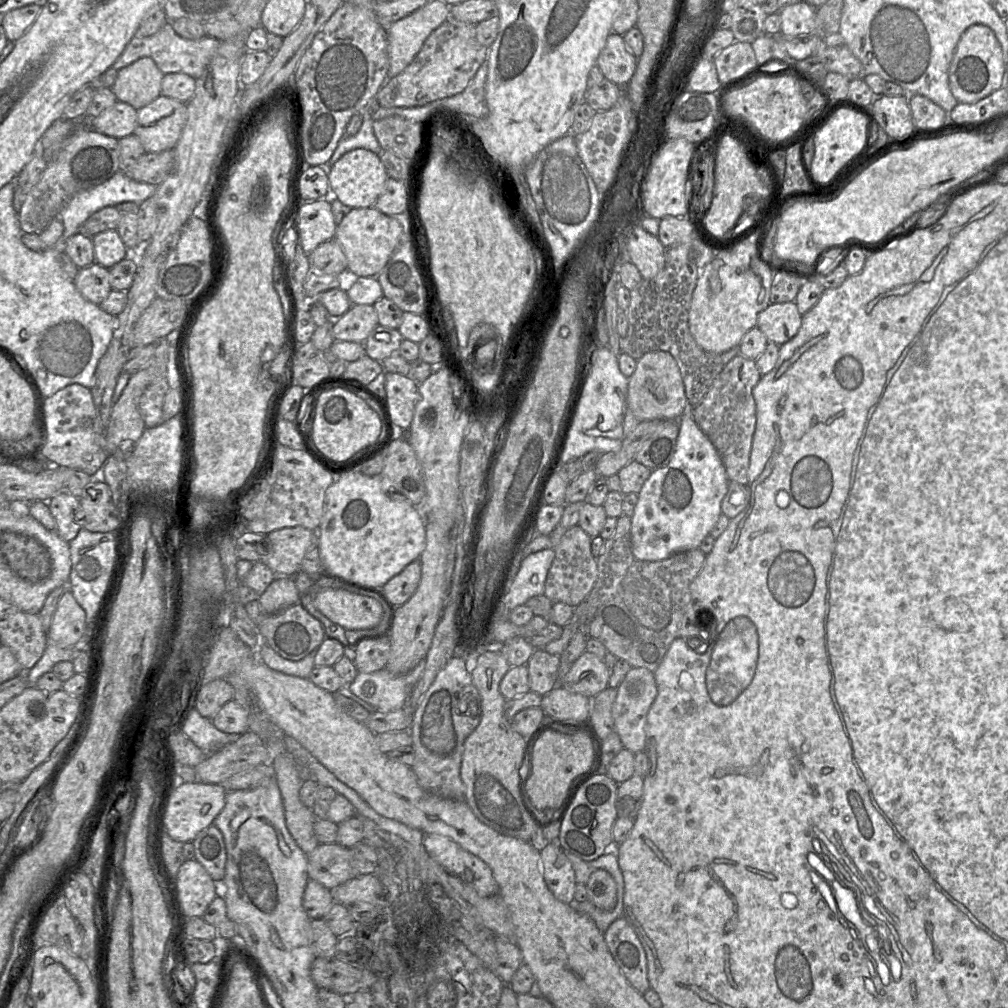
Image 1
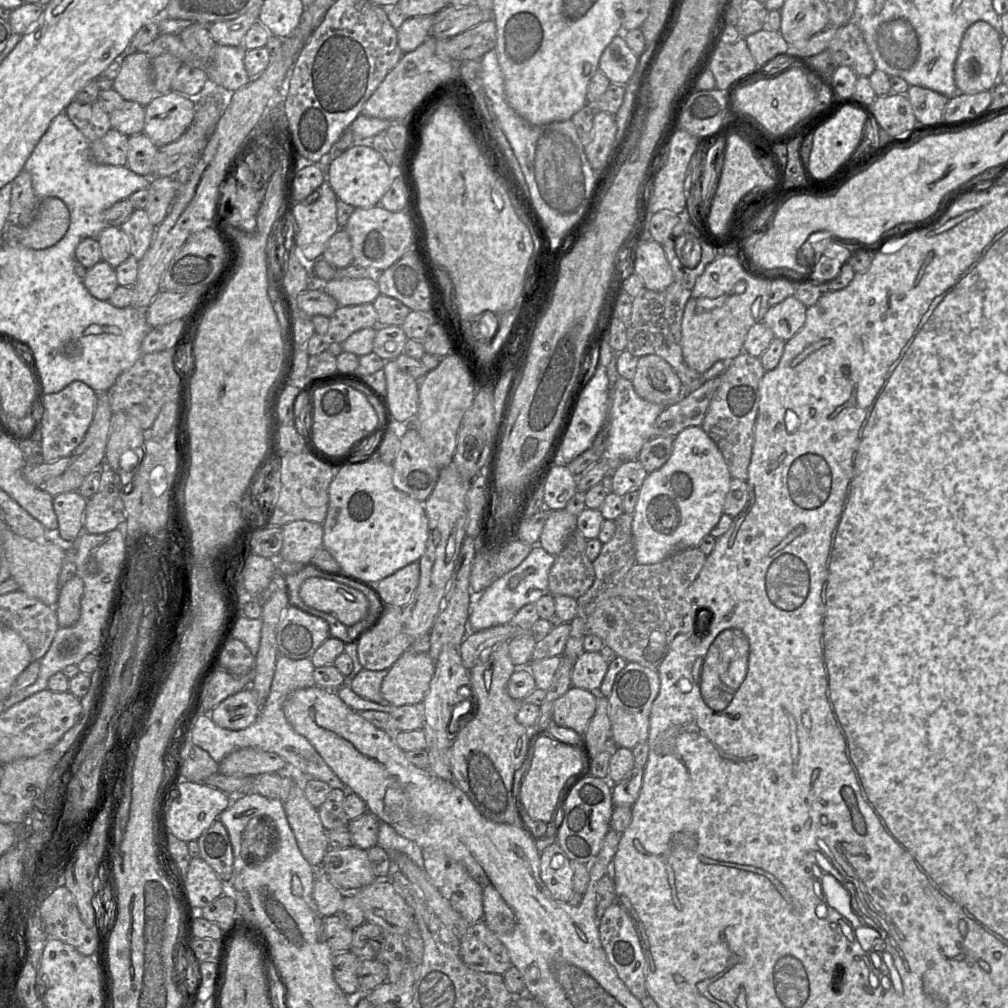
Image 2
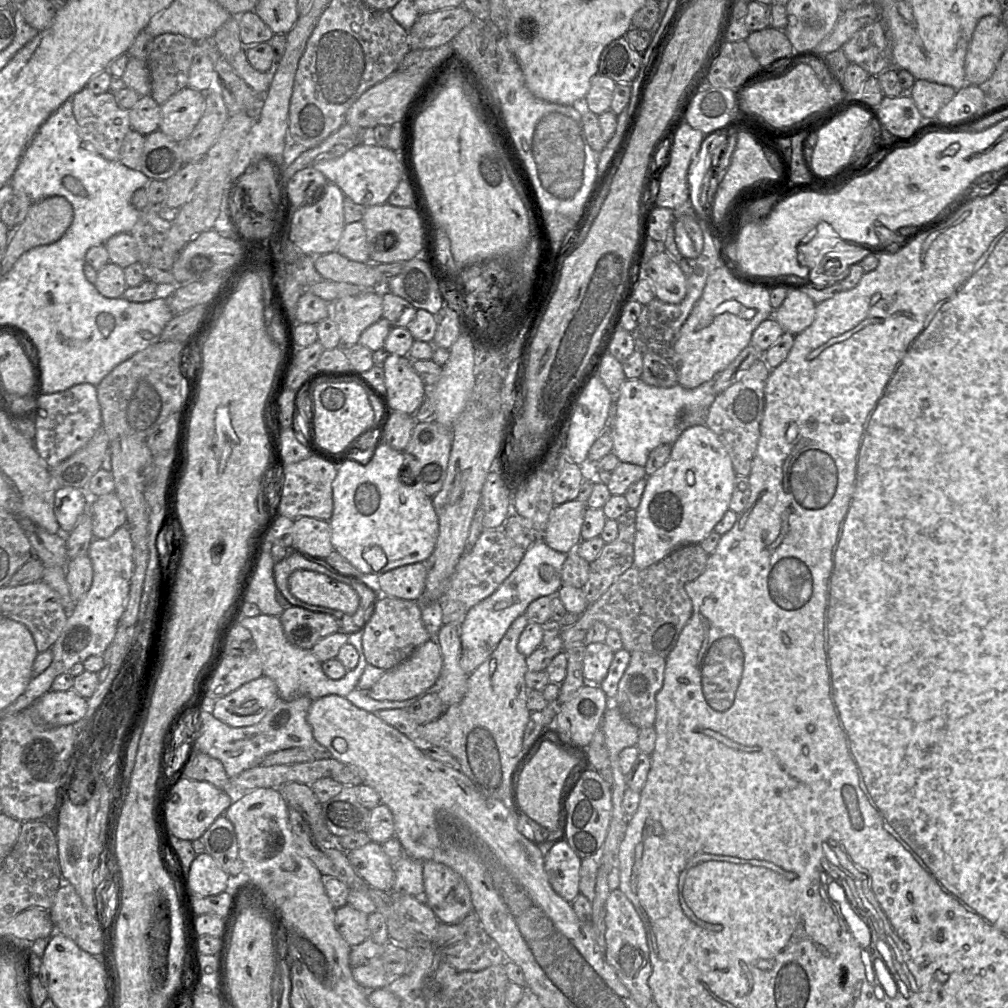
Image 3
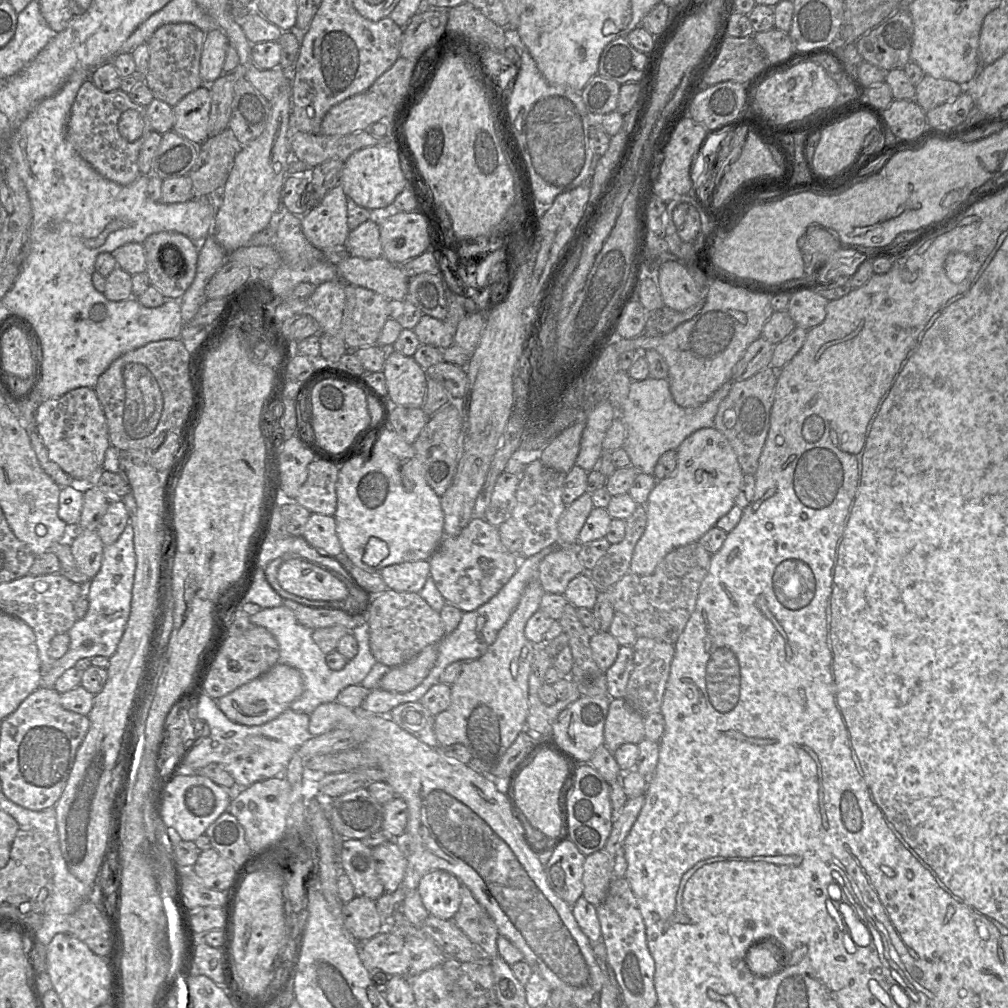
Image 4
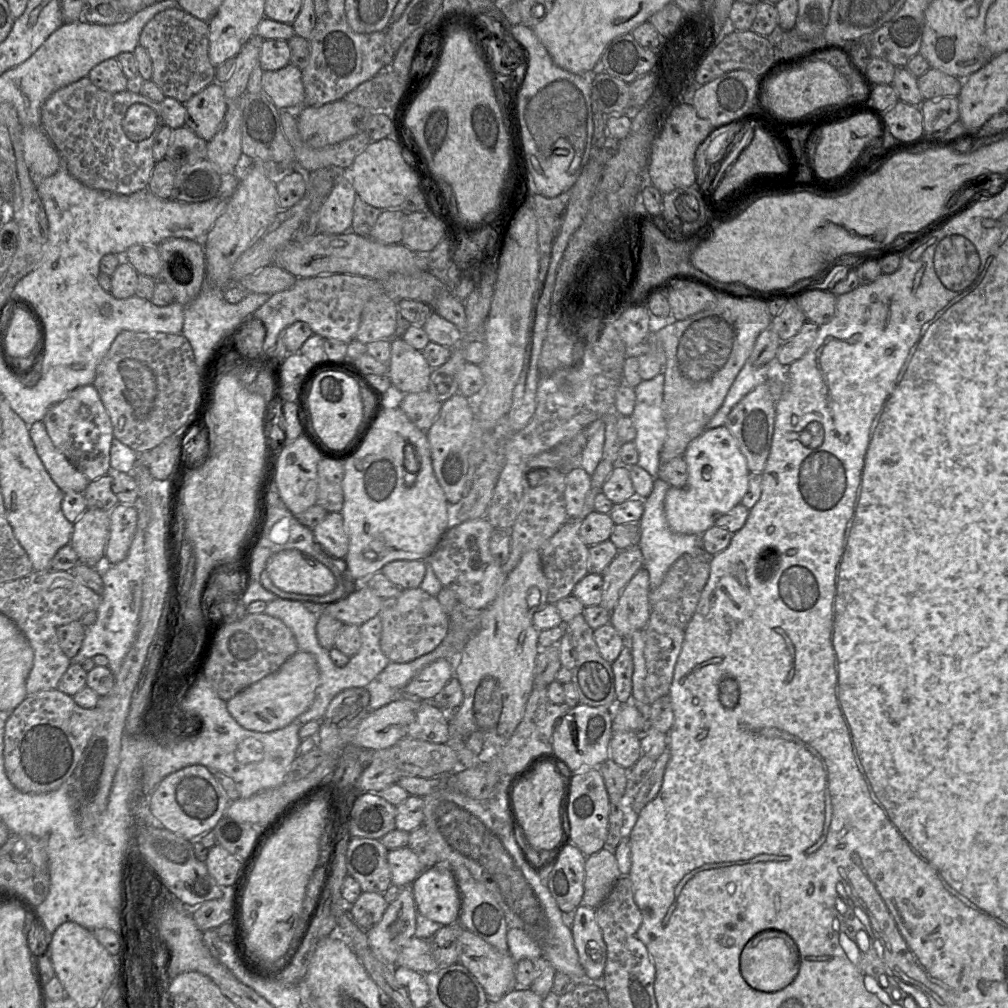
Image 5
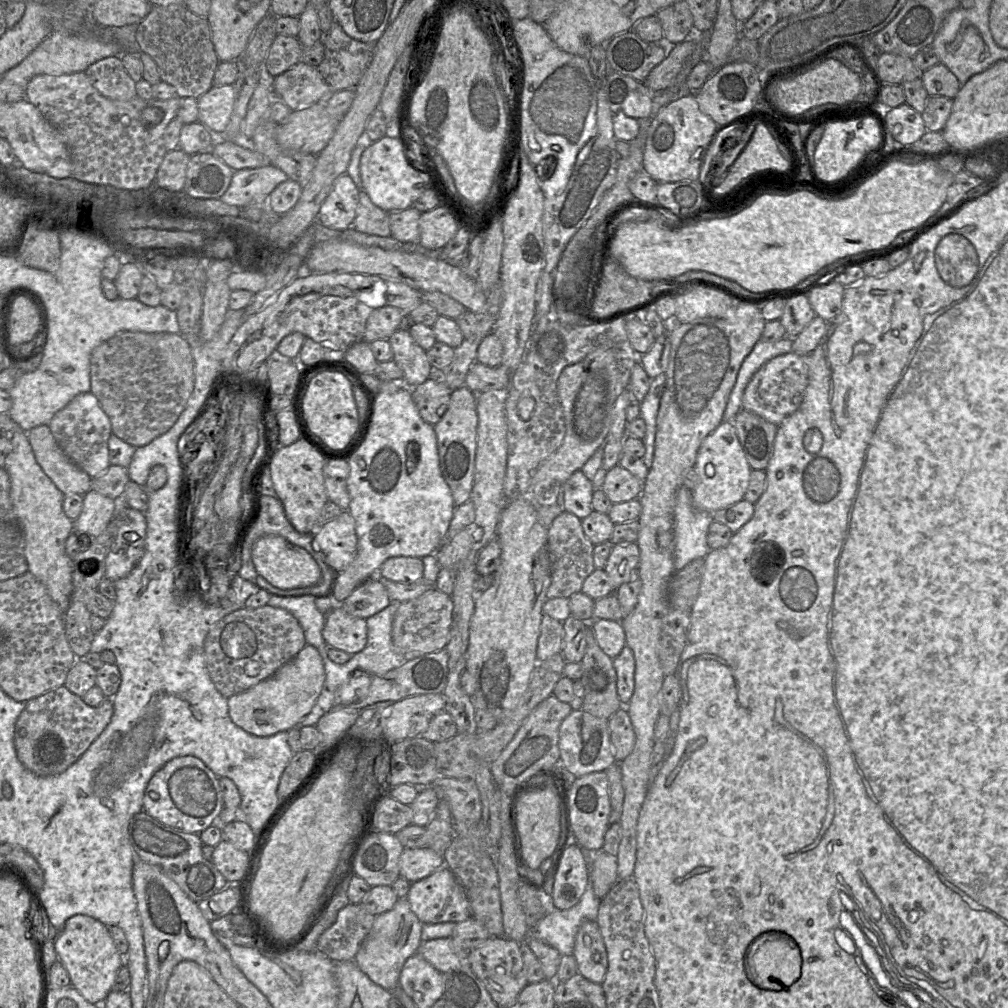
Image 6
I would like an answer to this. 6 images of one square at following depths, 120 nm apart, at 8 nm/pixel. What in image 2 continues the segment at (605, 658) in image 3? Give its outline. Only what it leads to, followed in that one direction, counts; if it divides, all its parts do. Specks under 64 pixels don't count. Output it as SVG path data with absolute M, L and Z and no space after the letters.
M584 651L574 662L571 673L572 687L598 692L608 671L609 663L600 652Z

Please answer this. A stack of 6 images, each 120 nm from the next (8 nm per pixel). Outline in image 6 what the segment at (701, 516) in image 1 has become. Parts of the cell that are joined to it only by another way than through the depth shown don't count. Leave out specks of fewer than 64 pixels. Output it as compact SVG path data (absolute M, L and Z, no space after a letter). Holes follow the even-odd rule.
M722 421L704 438L694 468L699 475L699 483L692 490L692 502L695 508L713 513L744 499L752 468L740 444L733 421ZM707 464L711 464L713 468L712 476L706 475Z

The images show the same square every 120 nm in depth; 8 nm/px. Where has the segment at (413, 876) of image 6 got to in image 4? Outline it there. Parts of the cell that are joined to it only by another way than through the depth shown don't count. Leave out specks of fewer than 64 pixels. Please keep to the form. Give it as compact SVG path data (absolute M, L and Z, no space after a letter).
M393 840L373 848L372 853L376 873L383 883L385 892L393 893L404 879L408 859Z

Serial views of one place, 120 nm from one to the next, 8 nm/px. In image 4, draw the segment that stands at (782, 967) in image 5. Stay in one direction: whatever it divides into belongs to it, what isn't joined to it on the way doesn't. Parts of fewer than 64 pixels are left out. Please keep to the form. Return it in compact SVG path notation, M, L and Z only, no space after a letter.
M764 939L748 949L746 964L757 976L766 977L777 972L783 964L784 954L771 939Z

